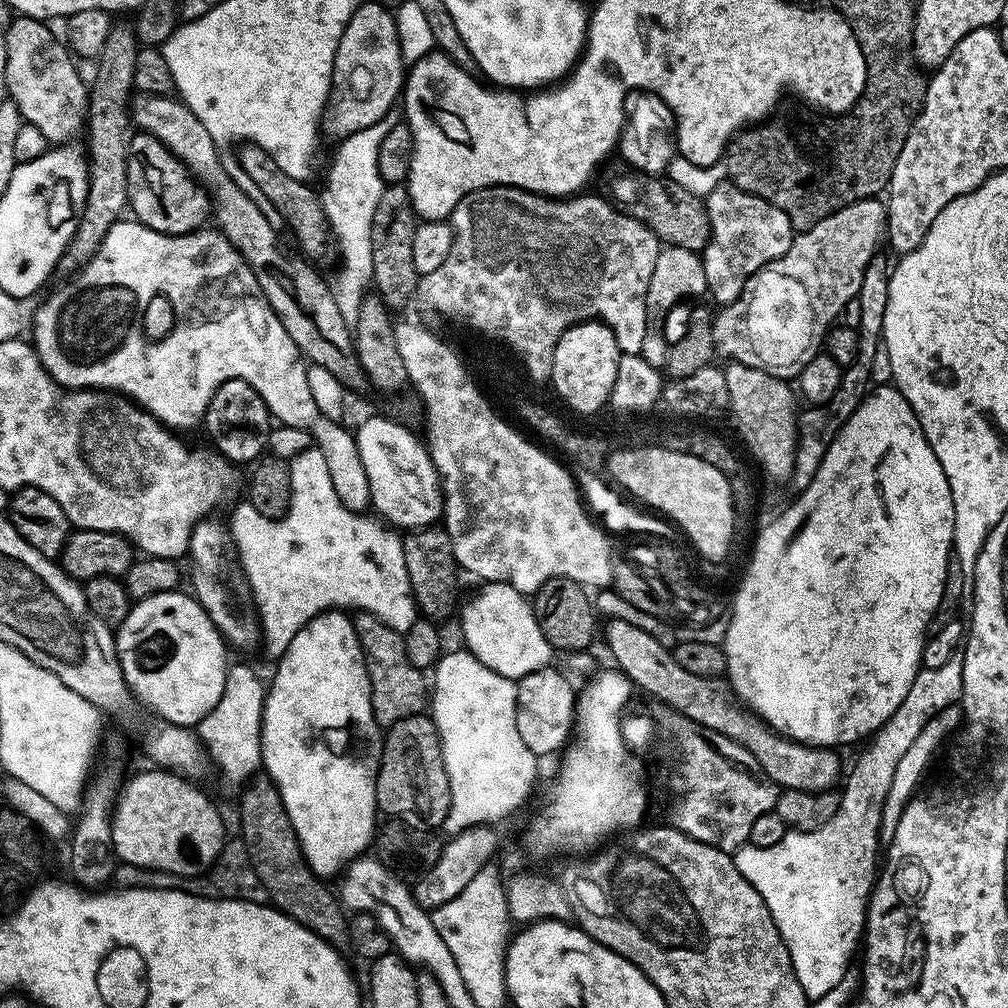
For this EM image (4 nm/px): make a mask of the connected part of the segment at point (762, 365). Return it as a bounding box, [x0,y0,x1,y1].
[712,199,888,381]

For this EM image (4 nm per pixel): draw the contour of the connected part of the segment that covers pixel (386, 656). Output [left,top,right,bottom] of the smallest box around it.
[354,611,430,726]

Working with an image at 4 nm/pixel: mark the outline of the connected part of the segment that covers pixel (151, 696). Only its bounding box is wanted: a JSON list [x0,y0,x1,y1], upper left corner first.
[114,590,230,726]

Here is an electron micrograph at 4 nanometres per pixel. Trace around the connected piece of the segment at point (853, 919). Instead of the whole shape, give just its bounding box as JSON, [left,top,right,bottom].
[744,654,964,1001]

